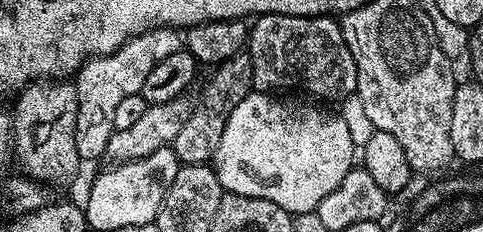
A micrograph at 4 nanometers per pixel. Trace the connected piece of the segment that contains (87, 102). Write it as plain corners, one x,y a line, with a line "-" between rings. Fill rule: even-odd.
167,28
151,29
143,37
133,37
122,47
107,57
94,57
84,62
79,73
75,74
74,84
78,99
78,119
76,120
76,146
81,162
88,163
97,157
103,158
106,143
114,129
114,111
126,95
139,93
142,83
146,83
146,75
150,75
152,68
162,63
164,55
174,55
182,48
182,37
177,30
-
165,37
168,46
162,52
152,53

